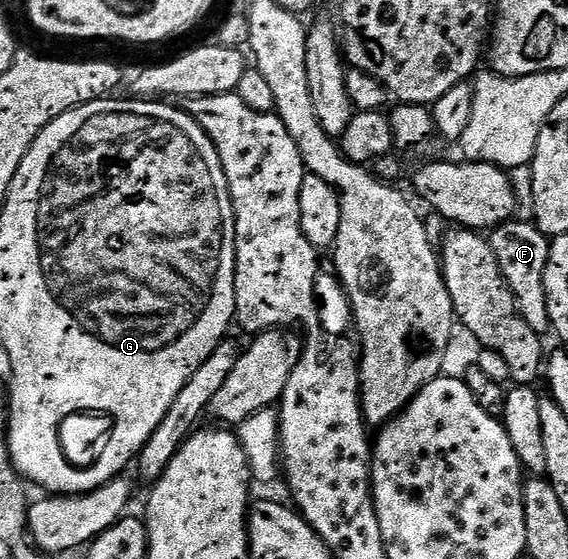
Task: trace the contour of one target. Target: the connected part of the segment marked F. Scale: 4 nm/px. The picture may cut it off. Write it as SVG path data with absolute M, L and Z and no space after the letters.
M510 219L488 234L489 246L495 251L495 259L501 268L505 285L517 301L517 309L523 315L527 327L545 335L550 332L551 322L547 311L545 294L545 272L549 262L550 238L537 228L536 224Z

